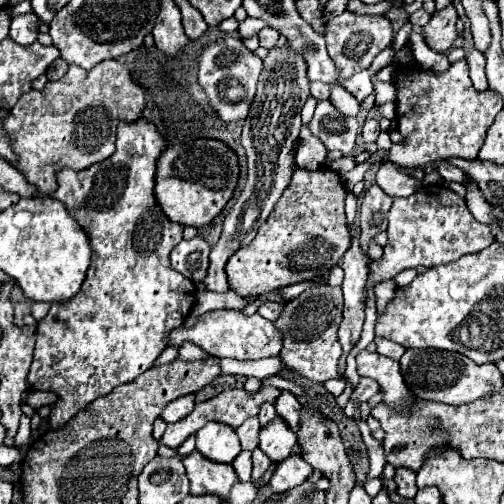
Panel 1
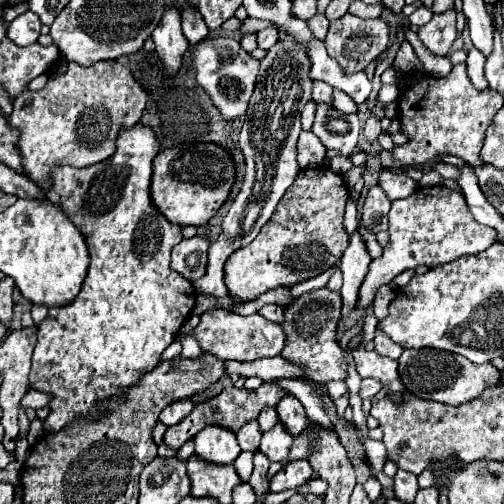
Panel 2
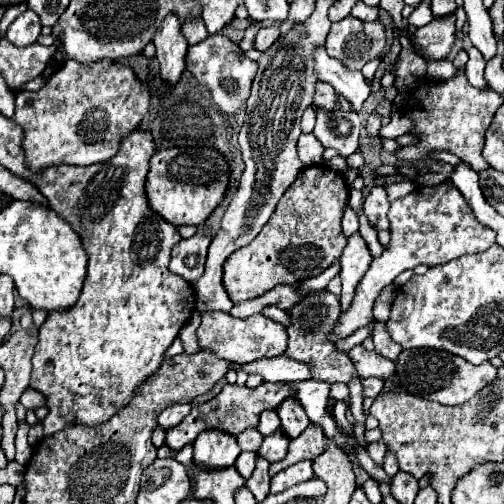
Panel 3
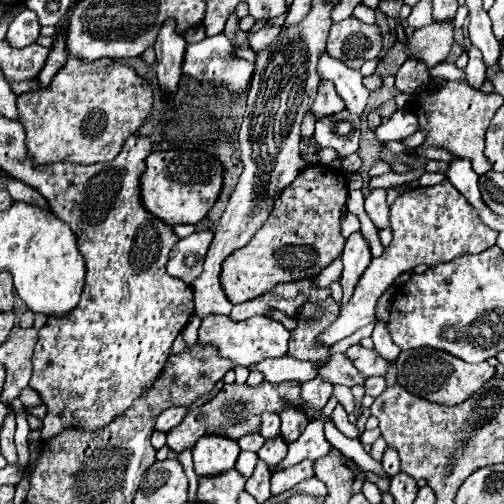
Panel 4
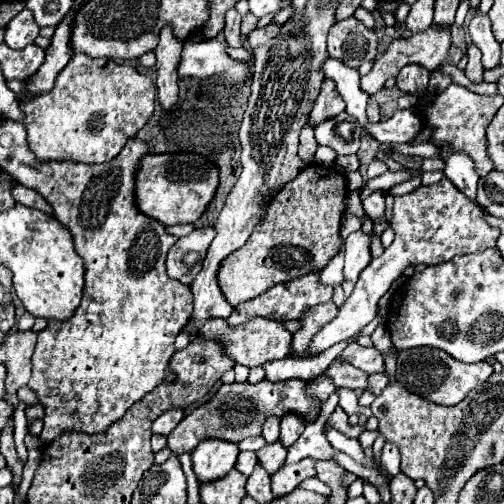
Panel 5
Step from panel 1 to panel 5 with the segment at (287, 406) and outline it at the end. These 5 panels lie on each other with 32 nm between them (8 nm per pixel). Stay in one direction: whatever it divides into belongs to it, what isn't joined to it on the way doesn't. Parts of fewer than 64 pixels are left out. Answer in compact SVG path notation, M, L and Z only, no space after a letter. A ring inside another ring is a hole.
M286 412L282 416L282 422L280 422L280 442L286 448L292 446L300 438L300 434L304 432L304 428L306 428L306 422L304 422L304 418L300 414Z

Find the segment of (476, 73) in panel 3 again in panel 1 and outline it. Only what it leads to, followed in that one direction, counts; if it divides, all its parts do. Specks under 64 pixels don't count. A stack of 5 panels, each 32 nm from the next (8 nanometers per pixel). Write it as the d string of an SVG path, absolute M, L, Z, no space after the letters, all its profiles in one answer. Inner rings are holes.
M472 50L468 56L468 66L470 66L470 78L474 82L474 88L480 90L480 92L486 92L488 90L488 82L486 82L486 74L484 74L484 66L486 66L486 60L484 60L484 54L478 52L478 50Z

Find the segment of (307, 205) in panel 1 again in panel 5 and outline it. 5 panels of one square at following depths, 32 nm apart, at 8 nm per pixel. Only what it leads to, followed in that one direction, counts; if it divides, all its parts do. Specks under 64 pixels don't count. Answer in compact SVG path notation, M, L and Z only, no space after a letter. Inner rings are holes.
M316 164L306 166L300 176L296 176L296 180L272 200L264 224L256 228L248 244L232 252L232 256L220 264L218 284L226 300L236 306L260 296L274 284L320 272L344 244L340 236L340 220L346 210L346 196L346 176L340 170Z

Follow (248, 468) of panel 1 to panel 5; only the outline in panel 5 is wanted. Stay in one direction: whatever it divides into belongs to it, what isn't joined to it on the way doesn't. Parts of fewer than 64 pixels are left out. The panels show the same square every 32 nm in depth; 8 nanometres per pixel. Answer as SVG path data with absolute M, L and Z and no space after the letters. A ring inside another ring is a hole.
M240 452L238 454L238 462L236 462L236 470L242 472L244 476L250 476L256 464L258 464L256 452Z

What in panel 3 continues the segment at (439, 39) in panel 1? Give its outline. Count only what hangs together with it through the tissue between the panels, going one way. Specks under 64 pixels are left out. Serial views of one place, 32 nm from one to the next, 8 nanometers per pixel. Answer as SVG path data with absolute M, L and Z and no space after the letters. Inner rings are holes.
M448 14L444 18L434 18L430 24L416 30L414 38L418 44L422 44L422 50L428 58L440 60L446 58L452 42L456 40L456 16Z

